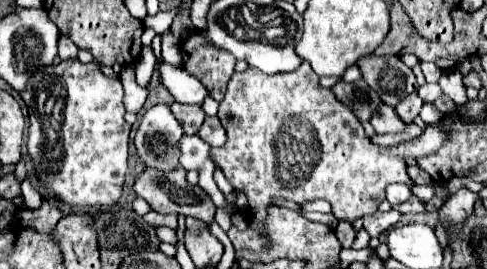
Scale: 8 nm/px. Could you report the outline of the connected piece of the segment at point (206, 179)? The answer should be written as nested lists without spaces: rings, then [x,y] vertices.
[[[185,135],[181,141],[181,167],[185,171],[199,173],[199,186],[211,197],[217,207],[225,208],[230,215],[237,212],[236,207],[229,207],[224,194],[219,190],[213,171],[215,163],[211,159],[211,147],[201,141],[201,137]]]

